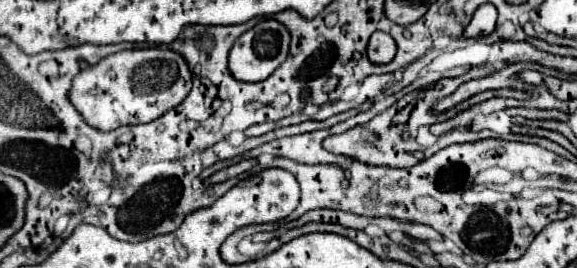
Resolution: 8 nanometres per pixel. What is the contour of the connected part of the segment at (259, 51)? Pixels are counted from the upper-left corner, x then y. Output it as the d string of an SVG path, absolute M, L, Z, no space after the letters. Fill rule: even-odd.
M277 19L259 21L253 29L245 31L235 41L235 45L229 53L229 71L239 81L251 81L251 83L263 81L285 61L285 57L289 53L289 41L291 41L291 35L287 31L287 27L283 23L279 23Z

